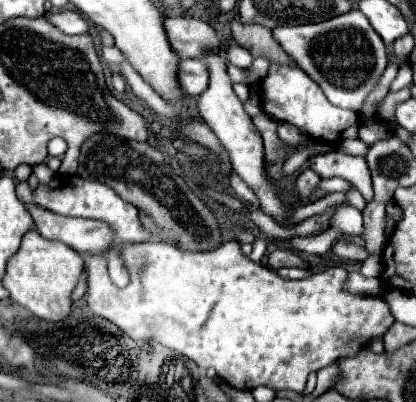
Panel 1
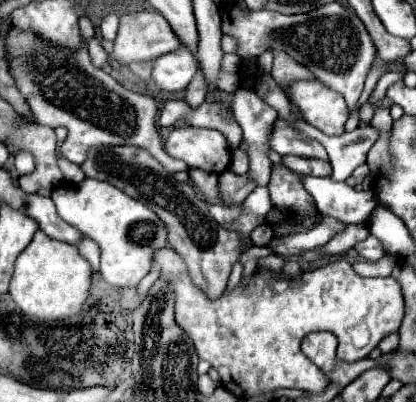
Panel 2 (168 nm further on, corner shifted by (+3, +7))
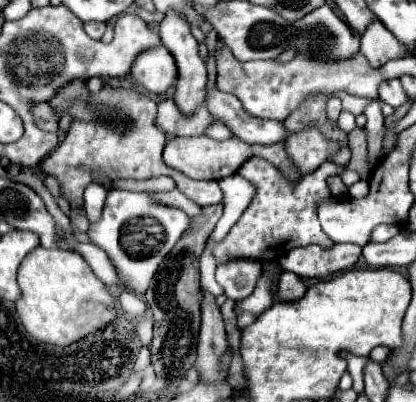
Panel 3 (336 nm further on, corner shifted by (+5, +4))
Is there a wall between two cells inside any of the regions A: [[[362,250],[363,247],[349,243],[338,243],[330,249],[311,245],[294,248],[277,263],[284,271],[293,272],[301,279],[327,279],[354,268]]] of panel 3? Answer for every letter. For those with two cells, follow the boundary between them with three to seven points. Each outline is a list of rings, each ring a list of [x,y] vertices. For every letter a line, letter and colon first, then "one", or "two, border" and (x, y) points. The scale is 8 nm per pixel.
A: one

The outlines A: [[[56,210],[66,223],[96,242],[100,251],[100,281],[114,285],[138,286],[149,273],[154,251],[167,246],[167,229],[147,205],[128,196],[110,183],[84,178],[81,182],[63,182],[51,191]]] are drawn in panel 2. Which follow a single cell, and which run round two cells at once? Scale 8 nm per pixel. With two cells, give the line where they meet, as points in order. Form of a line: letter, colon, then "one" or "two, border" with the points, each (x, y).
A: one

